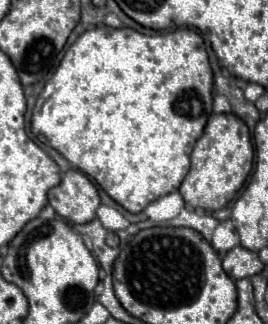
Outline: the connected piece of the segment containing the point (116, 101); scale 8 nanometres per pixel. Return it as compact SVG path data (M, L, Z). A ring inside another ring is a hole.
M96 26L66 50L52 80L44 86L32 112L32 134L58 150L70 164L94 178L102 190L138 214L146 204L180 188L190 168L190 152L212 116L214 76L204 40L198 32L178 28L162 34L140 34L132 28Z

